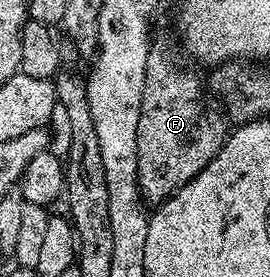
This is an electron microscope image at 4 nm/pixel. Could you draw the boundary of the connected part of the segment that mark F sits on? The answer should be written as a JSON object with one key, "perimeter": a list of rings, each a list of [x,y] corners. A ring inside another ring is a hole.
{"perimeter":[[[151,46],[148,53],[148,69],[144,73],[144,93],[140,97],[140,122],[136,125],[136,161],[138,162],[138,187],[142,191],[143,200],[147,204],[157,205],[169,196],[174,195],[184,184],[192,181],[192,177],[196,177],[196,173],[200,173],[200,169],[204,169],[208,165],[208,161],[212,161],[212,157],[216,157],[216,153],[220,153],[220,149],[226,143],[228,134],[228,120],[221,110],[214,109],[211,113],[208,108],[202,107],[202,103],[198,98],[204,95],[204,79],[198,76],[196,72],[189,71],[184,64],[178,63],[178,59],[166,47]]]}

